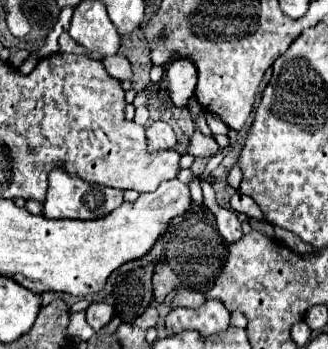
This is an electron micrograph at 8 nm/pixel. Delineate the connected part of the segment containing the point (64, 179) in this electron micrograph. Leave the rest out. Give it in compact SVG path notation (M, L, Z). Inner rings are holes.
M55 167L49 173L49 187L43 201L43 215L47 219L99 219L123 203L123 191L113 187L95 185L83 181L77 175L69 175L65 167Z

